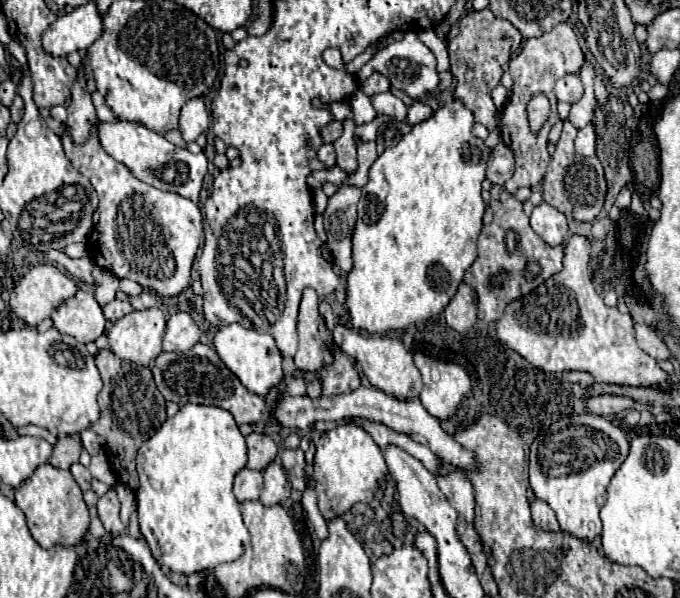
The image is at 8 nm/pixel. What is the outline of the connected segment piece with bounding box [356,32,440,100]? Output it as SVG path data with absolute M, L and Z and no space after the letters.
M406 32L400 40L392 42L392 44L386 46L384 50L380 50L370 62L366 62L366 64L358 70L356 80L358 80L358 82L364 82L374 70L378 70L380 74L384 74L384 76L390 80L390 84L392 84L394 88L406 92L406 94L408 94L410 98L414 98L414 100L420 98L420 96L424 96L426 92L432 92L432 90L440 84L440 76L438 76L438 70L436 70L436 58L434 58L432 50L426 48L426 46L418 40L416 32Z

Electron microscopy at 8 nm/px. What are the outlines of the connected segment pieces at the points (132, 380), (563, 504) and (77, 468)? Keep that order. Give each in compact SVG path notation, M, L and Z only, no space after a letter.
M100 350L96 354L96 366L104 380L104 388L98 394L98 404L102 408L102 416L92 430L106 440L108 460L118 482L126 484L134 492L138 490L138 474L136 474L136 452L144 440L148 440L166 420L166 400L158 392L152 372L146 366L136 366L132 362L118 360L110 350Z
M574 414L574 416L558 420L556 424L552 424L552 428L548 428L548 432L542 432L532 442L530 456L528 456L530 488L536 498L548 502L548 506L556 512L556 518L564 532L568 532L580 540L594 540L602 532L602 522L600 522L598 512L606 502L608 484L626 456L628 456L628 438L620 426L614 426L604 416Z
M76 462L76 464L72 464L72 468L70 468L70 474L74 476L74 480L78 482L78 486L86 492L88 488L90 488L90 482L92 482L92 476L90 476L90 472L88 472L88 468L84 468L80 462Z

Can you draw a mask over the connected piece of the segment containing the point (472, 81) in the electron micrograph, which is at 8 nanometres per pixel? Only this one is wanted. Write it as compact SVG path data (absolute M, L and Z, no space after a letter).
M490 10L464 14L460 18L460 34L448 42L448 54L450 54L450 74L456 78L456 98L474 114L474 120L484 124L490 132L498 126L498 120L494 118L496 106L490 98L490 92L494 86L500 84L502 66L508 64L512 52L520 48L522 34L514 24L508 20L498 20L492 16Z

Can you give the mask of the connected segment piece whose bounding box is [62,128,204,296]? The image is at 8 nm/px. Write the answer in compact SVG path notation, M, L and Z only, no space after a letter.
M96 128L92 132L92 138L82 146L76 146L70 138L70 134L62 136L62 144L64 144L64 152L66 152L68 160L72 162L72 166L92 182L92 186L100 198L100 204L98 204L100 222L88 240L88 254L94 260L94 264L100 268L108 268L108 272L112 272L118 278L130 278L130 280L138 282L140 286L154 290L158 296L178 296L190 282L192 262L194 262L196 250L200 246L200 238L204 234L202 232L202 214L200 214L198 204L194 204L192 200L188 200L184 196L176 196L172 192L162 192L158 188L152 188L150 184L136 180L124 164L116 162L112 156L108 156L102 150Z

